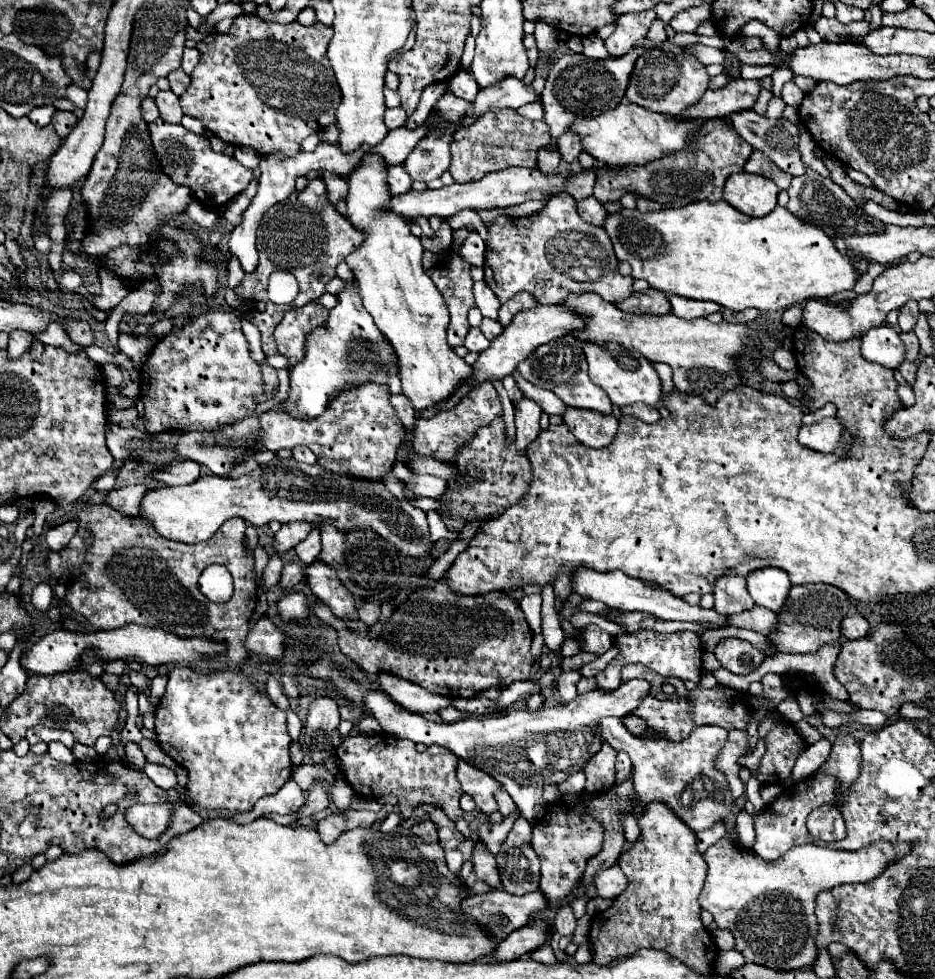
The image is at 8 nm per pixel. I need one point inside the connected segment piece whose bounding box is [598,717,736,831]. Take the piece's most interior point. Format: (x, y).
(682, 775)

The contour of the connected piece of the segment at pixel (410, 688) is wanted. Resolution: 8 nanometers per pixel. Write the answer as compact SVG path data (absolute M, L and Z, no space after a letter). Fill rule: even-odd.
M378 673L380 691L388 693L392 701L396 701L400 707L412 711L412 713L438 713L442 707L450 705L450 697L428 693L428 689L404 681L402 677L396 677L392 673Z

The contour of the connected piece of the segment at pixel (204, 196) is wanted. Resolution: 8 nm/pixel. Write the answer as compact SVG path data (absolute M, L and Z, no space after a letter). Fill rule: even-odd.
M156 119L148 125L148 131L162 171L168 173L176 185L190 187L192 195L201 203L215 201L212 202L215 206L225 205L245 190L253 179L252 170L244 169L234 157L212 151L208 137L190 133L180 123L172 125L164 119Z

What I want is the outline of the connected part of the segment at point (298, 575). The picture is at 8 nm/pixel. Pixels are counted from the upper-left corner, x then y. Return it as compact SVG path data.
M286 563L282 569L282 579L280 579L280 589L290 591L304 579L304 567L298 563Z

